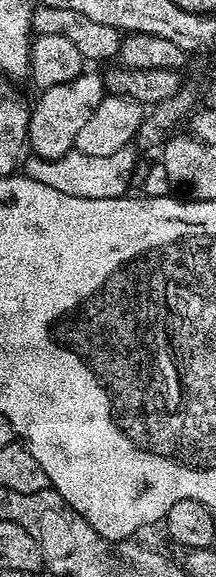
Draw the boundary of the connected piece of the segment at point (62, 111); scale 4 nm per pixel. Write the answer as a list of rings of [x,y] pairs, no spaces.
[[[84,70],[81,75],[61,86],[49,86],[38,93],[39,101],[30,105],[31,117],[27,127],[30,151],[43,160],[57,160],[74,149],[81,126],[89,122],[89,114],[101,106],[104,98],[103,78],[98,71]]]

